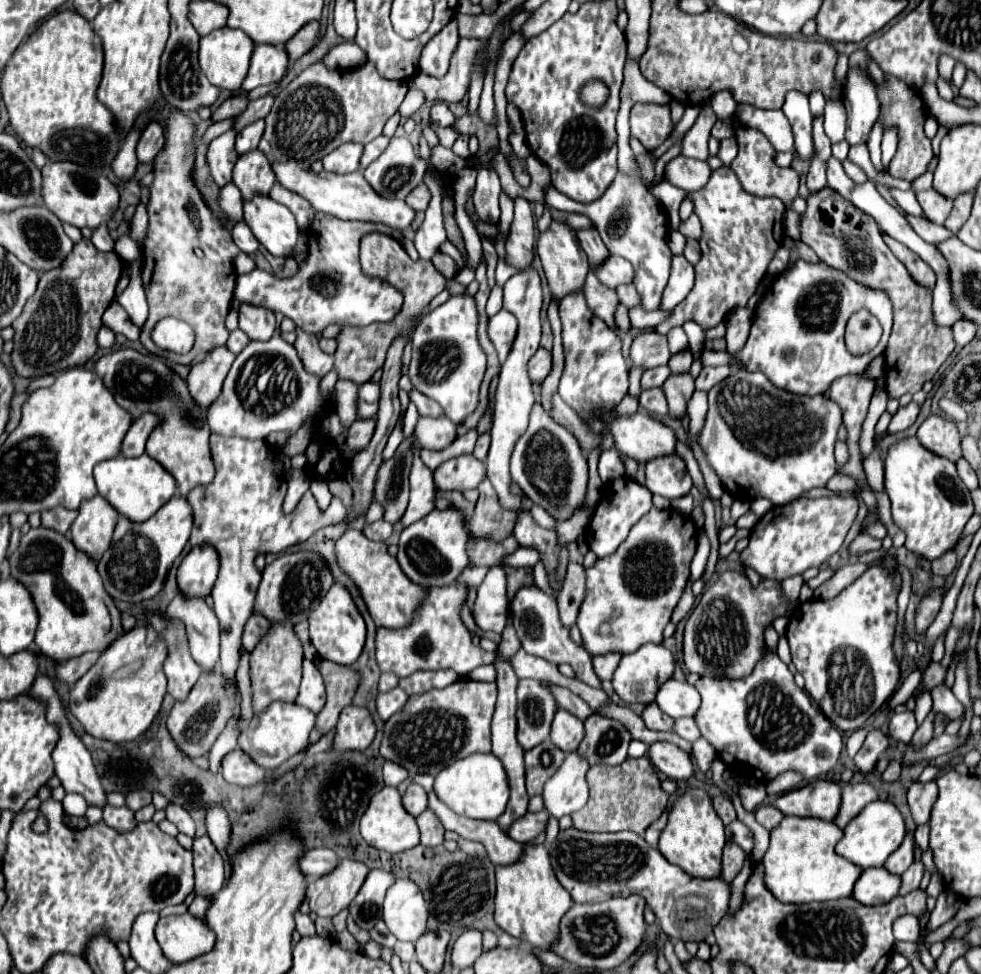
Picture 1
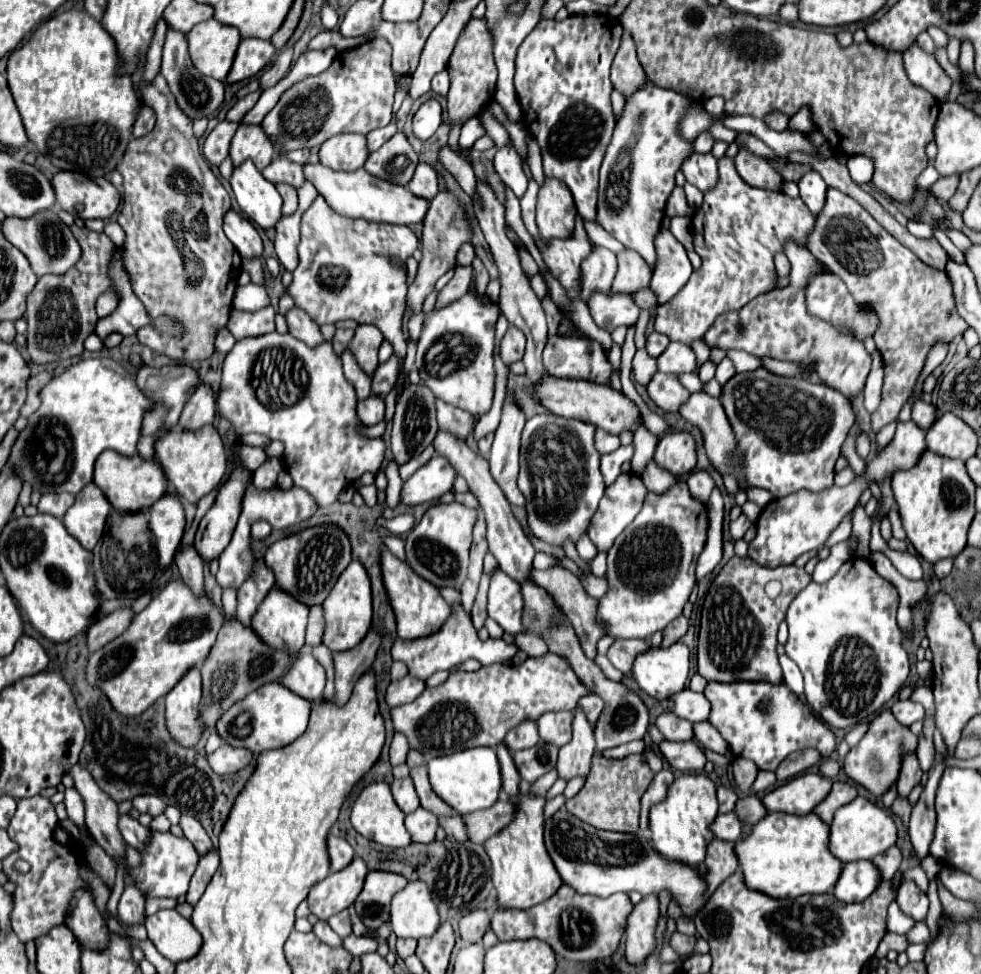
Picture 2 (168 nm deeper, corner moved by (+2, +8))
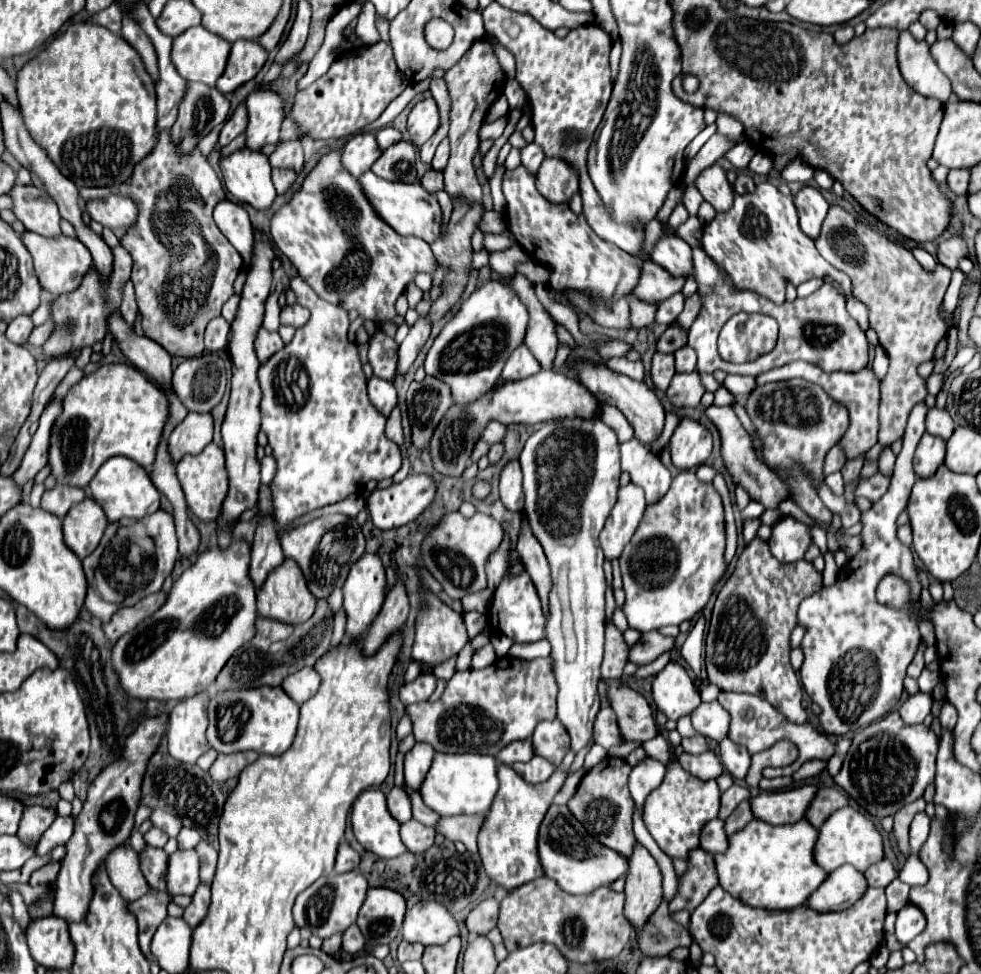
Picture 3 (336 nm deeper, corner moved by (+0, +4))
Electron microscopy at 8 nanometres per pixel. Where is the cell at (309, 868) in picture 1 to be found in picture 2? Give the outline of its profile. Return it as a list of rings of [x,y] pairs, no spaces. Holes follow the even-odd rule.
[[[328,835],[328,857],[330,857],[330,871],[340,871],[352,861],[354,851],[346,839]]]

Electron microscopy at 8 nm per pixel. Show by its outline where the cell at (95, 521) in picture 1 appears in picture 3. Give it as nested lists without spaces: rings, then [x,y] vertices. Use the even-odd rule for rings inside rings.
[[[86,497],[82,503],[72,507],[64,521],[64,543],[80,557],[88,557],[100,543],[100,537],[108,525],[108,519],[102,511],[102,507]]]

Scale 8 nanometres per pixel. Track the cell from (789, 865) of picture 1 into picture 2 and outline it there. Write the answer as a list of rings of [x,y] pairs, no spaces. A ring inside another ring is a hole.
[[[768,813],[760,823],[754,825],[748,839],[736,845],[738,863],[744,871],[744,881],[750,889],[762,891],[774,899],[798,897],[804,893],[828,893],[834,889],[842,861],[828,849],[830,825],[818,815],[790,815],[790,813]]]

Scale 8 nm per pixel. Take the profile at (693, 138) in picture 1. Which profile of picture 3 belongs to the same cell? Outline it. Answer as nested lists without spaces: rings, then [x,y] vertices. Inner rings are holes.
[[[714,133],[714,135],[704,143],[704,147],[698,151],[698,155],[686,165],[684,181],[686,181],[688,185],[694,183],[696,175],[698,175],[702,169],[714,165],[714,163],[716,163],[718,159],[722,159],[722,157],[726,155],[726,151],[730,151],[734,145],[736,145],[736,143],[730,141],[726,135]]]

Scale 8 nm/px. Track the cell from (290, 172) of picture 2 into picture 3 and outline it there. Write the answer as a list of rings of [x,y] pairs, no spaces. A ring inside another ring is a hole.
[[[300,139],[278,141],[274,153],[270,155],[270,163],[272,167],[292,167],[294,171],[300,171],[304,163],[304,151]]]

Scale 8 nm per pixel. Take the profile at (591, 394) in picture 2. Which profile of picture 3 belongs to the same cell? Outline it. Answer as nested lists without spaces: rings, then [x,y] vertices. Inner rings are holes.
[[[540,371],[538,375],[532,375],[530,379],[522,381],[512,381],[512,383],[502,383],[494,385],[494,389],[476,401],[468,405],[452,405],[438,427],[434,429],[432,441],[430,441],[430,457],[432,465],[438,473],[450,475],[450,477],[460,477],[466,469],[466,463],[474,451],[474,445],[480,437],[480,433],[486,429],[490,421],[498,421],[504,425],[512,423],[526,423],[526,425],[536,425],[536,423],[546,423],[550,419],[564,419],[564,417],[594,417],[600,415],[598,401],[590,391],[586,391],[584,385],[578,381],[568,379],[566,375],[558,371]]]

